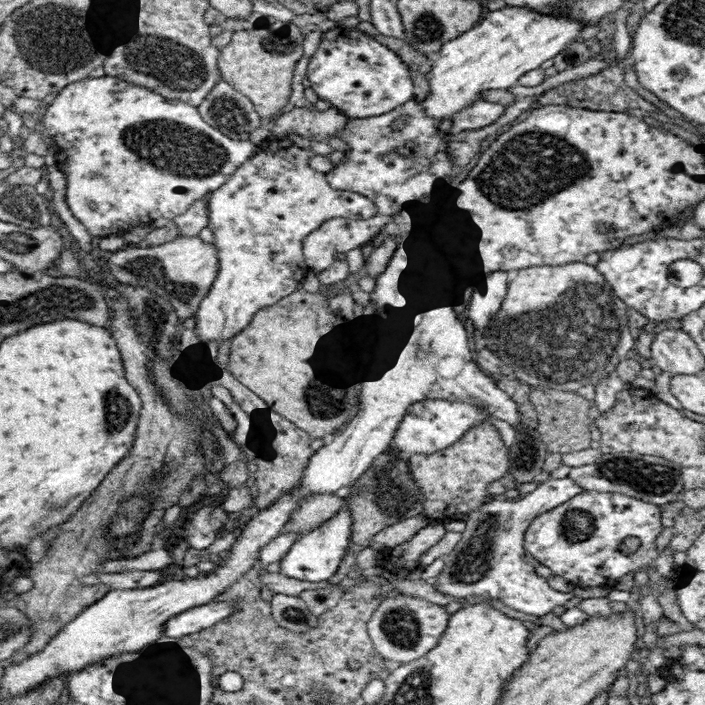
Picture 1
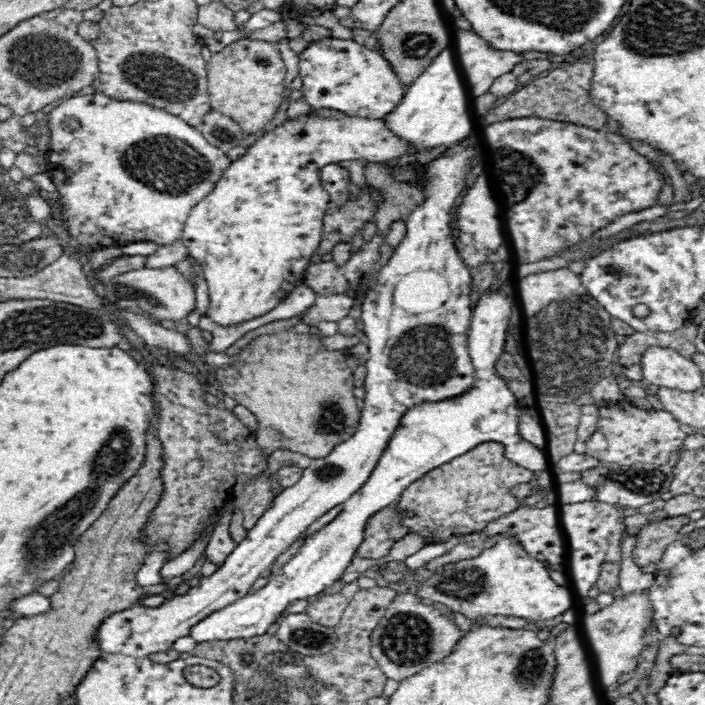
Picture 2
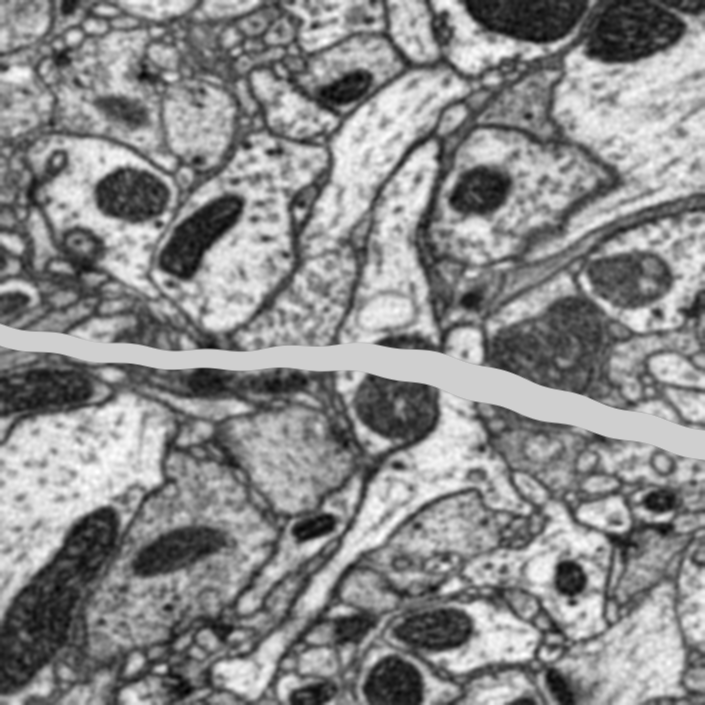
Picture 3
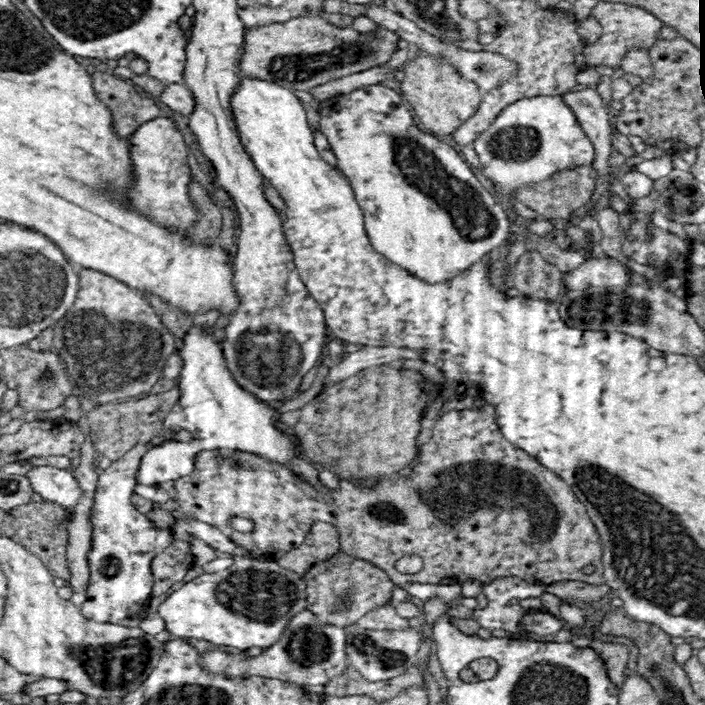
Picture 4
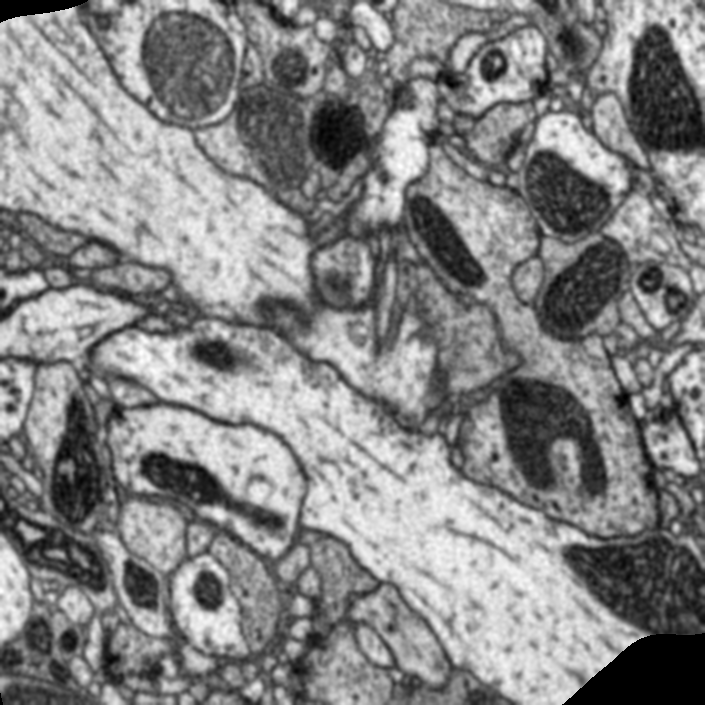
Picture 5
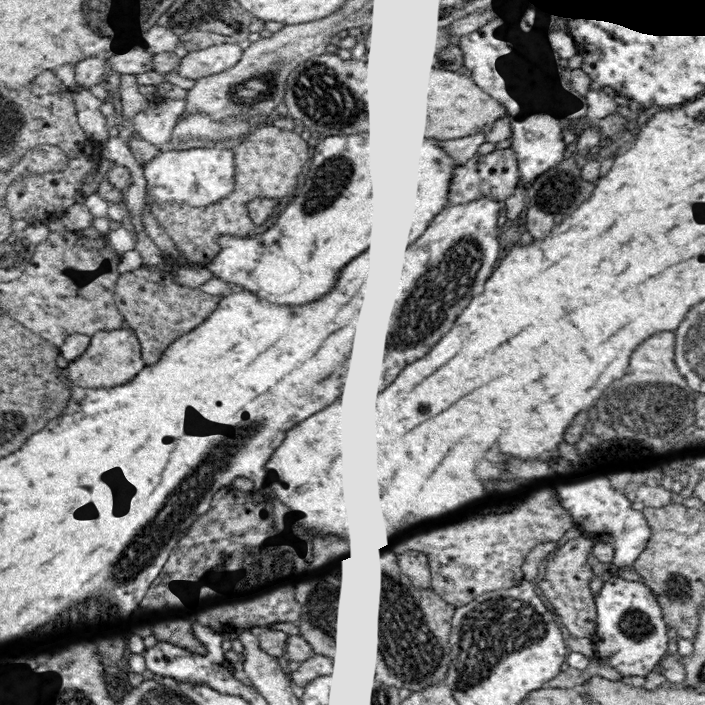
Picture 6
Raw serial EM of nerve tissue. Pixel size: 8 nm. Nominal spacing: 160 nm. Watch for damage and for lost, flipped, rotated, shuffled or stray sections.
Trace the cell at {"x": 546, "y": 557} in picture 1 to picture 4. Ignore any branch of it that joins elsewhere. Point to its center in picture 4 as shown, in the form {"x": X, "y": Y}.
{"x": 125, "y": 542}

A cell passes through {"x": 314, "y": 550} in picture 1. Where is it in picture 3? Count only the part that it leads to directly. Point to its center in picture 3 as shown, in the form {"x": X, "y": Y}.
{"x": 454, "y": 458}

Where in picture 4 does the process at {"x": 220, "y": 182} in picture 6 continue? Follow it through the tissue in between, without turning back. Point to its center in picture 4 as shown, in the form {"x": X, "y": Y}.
{"x": 533, "y": 139}

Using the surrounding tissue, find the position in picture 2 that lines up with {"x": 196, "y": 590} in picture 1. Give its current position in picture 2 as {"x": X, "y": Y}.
{"x": 197, "y": 606}

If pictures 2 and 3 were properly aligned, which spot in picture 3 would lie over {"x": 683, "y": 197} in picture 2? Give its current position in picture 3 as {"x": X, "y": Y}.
{"x": 661, "y": 194}

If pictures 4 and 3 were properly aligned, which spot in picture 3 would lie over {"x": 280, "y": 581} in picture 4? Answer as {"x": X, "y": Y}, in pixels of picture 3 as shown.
{"x": 411, "y": 623}

